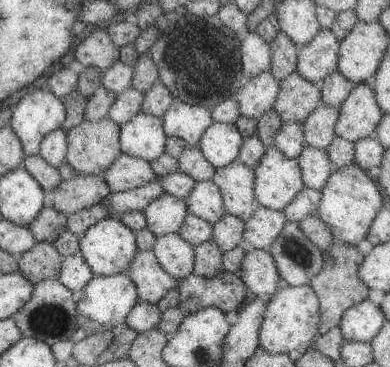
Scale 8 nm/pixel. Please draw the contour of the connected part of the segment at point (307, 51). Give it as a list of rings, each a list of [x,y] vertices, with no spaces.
[[[319,29],[317,34],[297,49],[295,72],[316,85],[325,75],[335,71],[338,40],[329,29]]]

